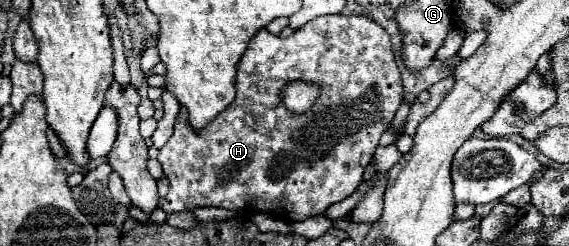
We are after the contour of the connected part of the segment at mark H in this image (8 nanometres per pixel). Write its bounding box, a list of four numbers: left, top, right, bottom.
[158,16,404,222]

